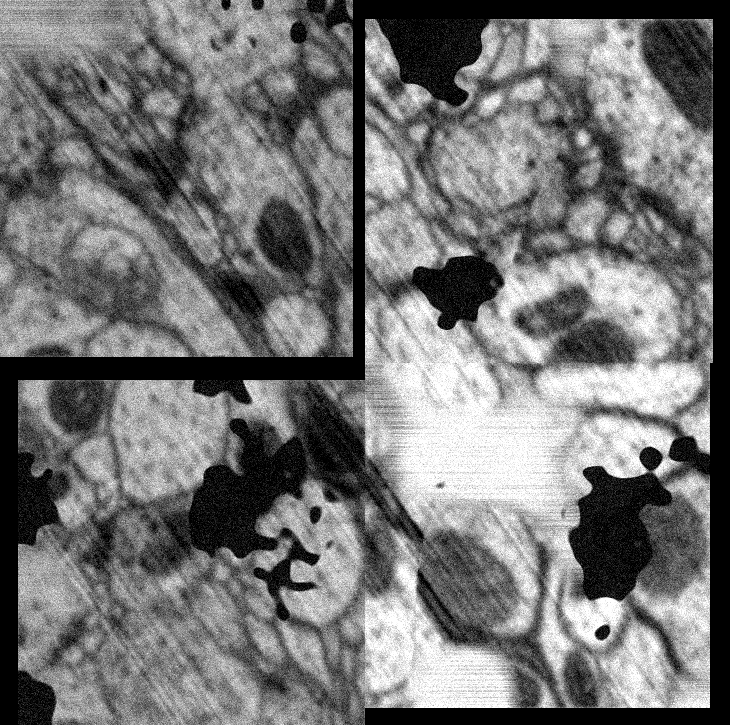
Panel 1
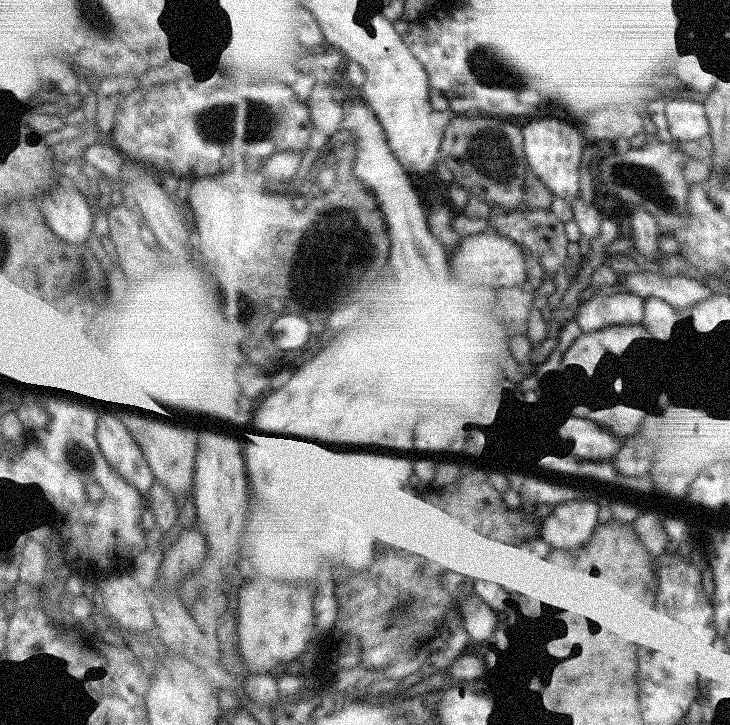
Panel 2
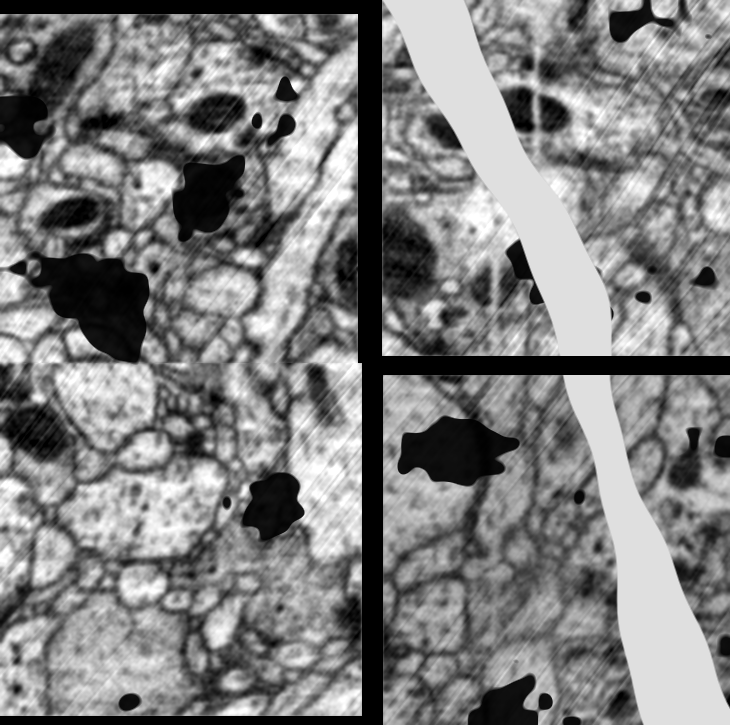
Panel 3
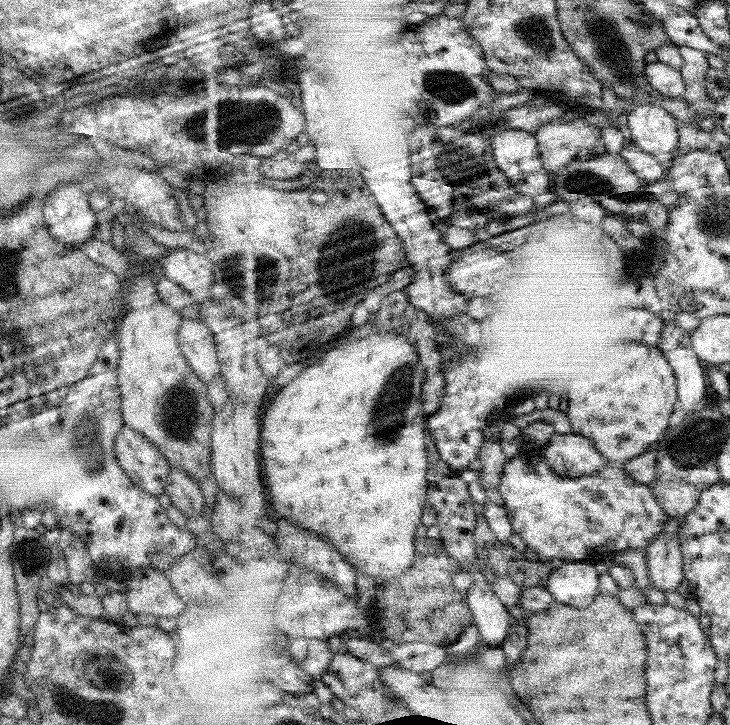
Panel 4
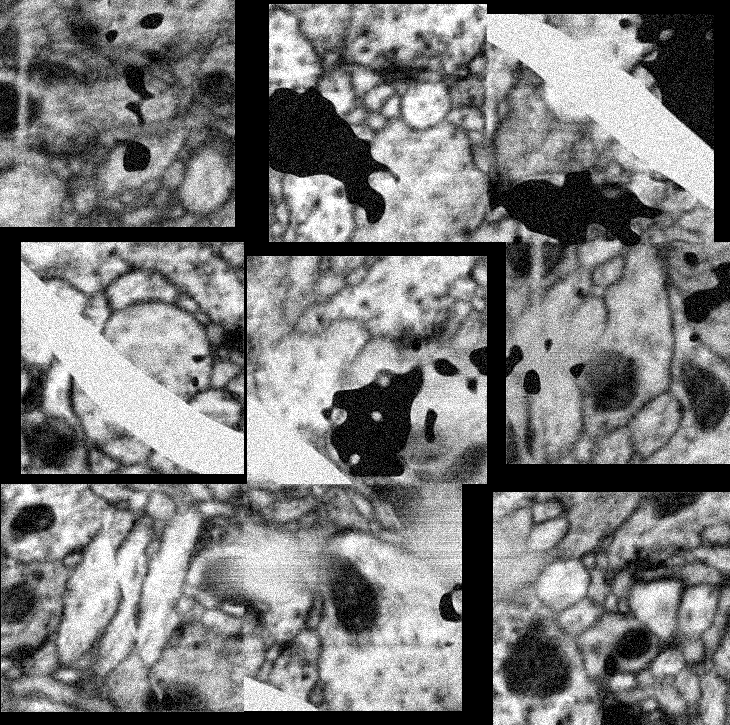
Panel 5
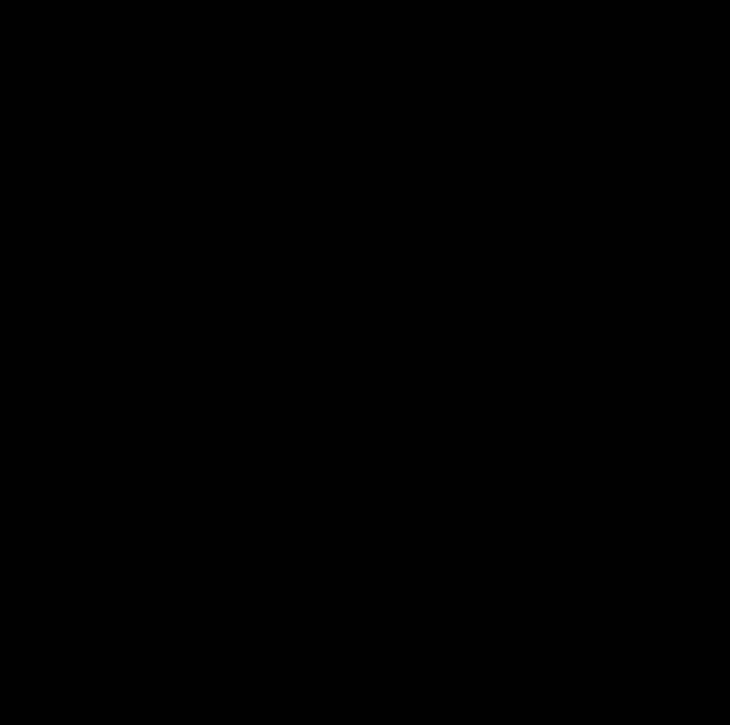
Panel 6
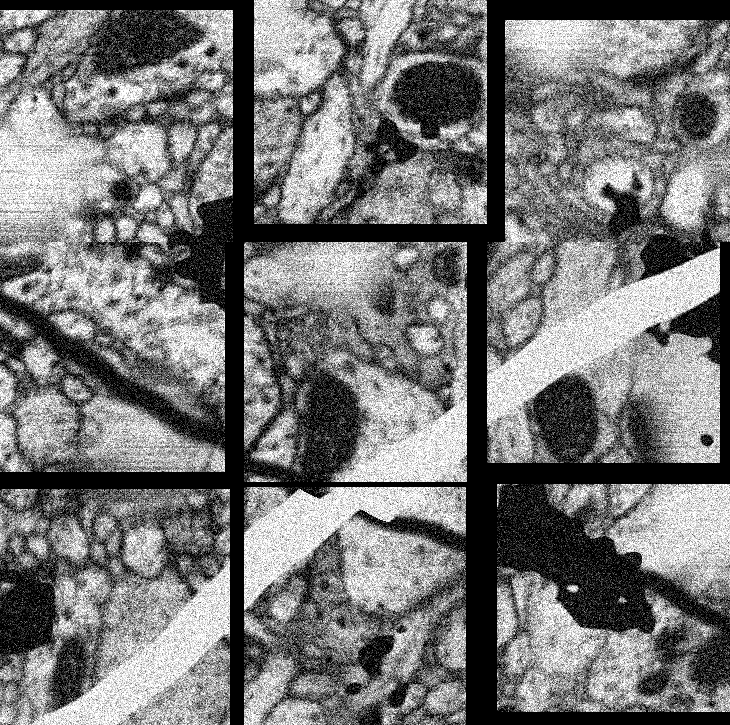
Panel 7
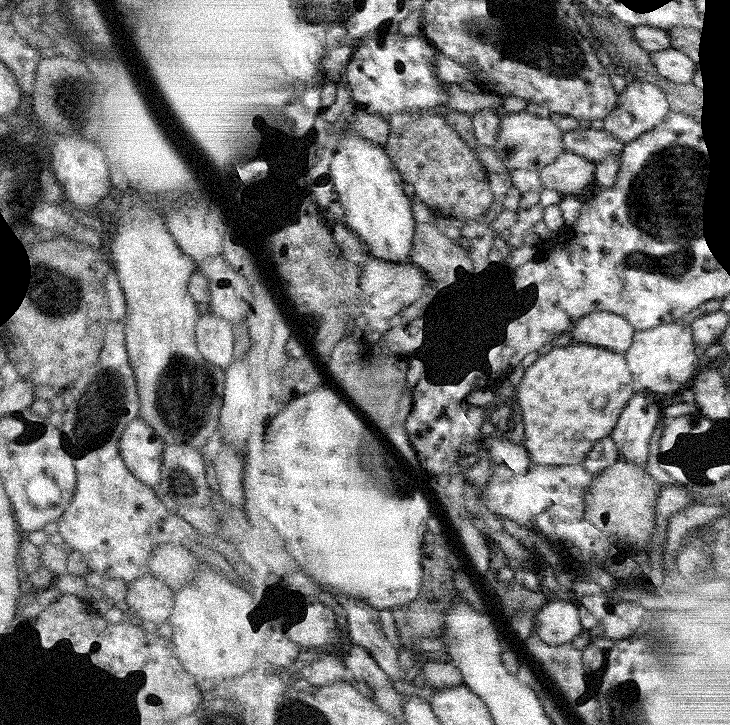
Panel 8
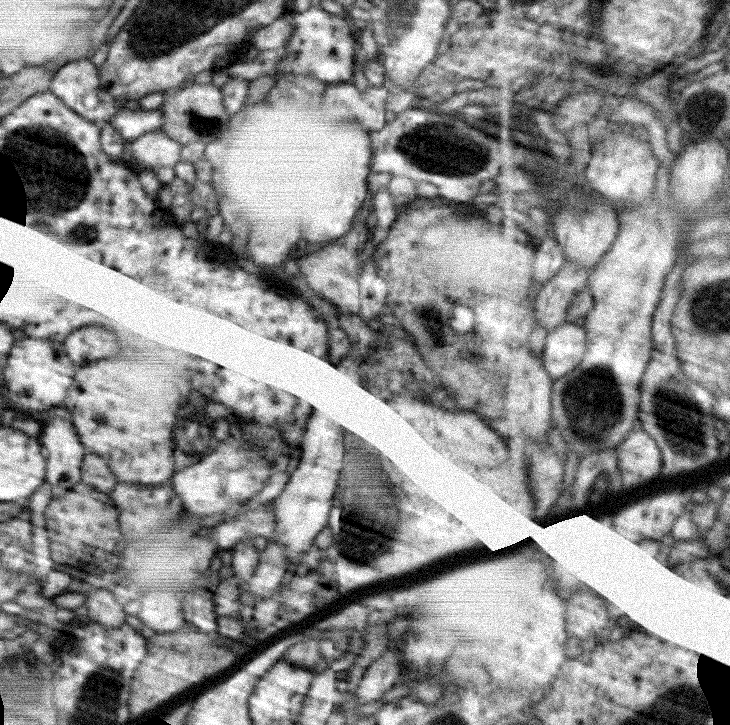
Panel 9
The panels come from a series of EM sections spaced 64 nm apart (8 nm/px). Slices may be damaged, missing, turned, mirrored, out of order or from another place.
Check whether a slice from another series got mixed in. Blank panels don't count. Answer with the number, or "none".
1

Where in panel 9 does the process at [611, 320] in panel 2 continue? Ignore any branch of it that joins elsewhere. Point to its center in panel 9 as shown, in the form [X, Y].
[88, 344]

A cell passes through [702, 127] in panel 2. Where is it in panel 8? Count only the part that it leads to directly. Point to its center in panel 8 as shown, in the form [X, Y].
[646, 103]

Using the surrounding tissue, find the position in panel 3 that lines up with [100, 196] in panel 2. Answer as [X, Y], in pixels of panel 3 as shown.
[688, 198]

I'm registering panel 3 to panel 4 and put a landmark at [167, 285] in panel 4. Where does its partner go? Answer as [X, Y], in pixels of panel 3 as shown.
[632, 264]

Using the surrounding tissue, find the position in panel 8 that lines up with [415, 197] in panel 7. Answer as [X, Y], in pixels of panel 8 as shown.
[293, 255]

